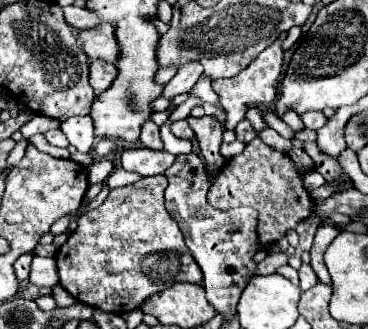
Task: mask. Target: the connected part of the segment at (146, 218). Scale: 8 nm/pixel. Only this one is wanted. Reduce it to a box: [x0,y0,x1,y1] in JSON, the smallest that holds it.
[55,175,203,313]

